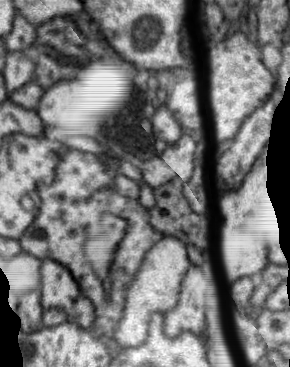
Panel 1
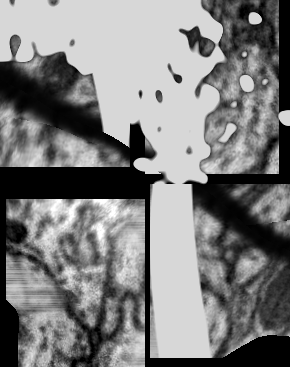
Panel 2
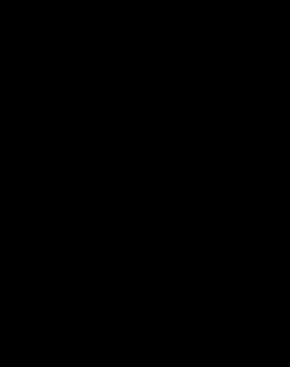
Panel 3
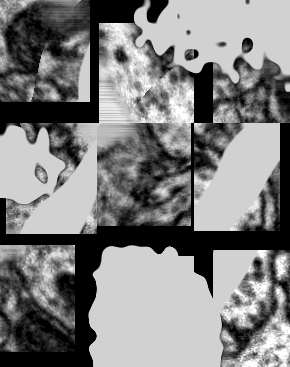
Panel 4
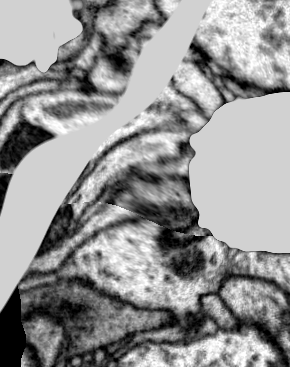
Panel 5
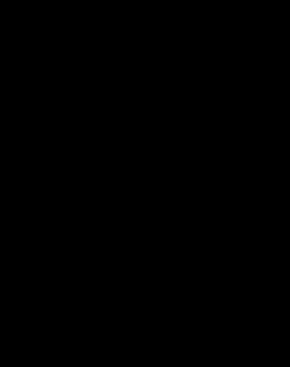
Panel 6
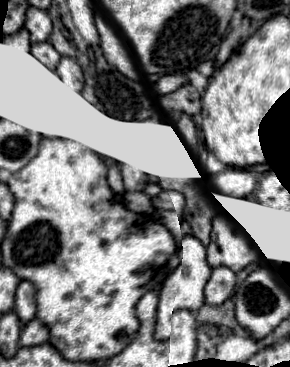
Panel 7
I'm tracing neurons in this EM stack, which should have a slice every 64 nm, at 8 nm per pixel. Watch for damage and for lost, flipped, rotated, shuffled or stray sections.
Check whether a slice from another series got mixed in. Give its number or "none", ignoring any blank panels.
5

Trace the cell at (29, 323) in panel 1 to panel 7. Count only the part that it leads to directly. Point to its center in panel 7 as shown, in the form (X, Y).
(8, 333)

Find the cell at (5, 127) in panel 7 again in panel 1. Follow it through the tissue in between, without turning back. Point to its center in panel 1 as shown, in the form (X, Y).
(9, 119)

